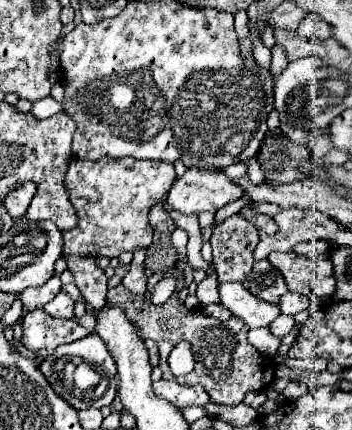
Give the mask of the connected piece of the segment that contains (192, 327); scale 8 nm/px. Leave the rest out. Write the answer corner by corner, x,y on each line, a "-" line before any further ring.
124,285
108,289
108,303
122,305
126,309
128,319
140,329
144,339
154,339
160,347
160,369
164,379
172,379
172,371
168,367
168,355
172,347
180,341
188,341
194,351
196,367
192,373
174,377
178,383
184,385
202,385
210,399
218,405
238,405
242,403
244,395
250,391
264,391
272,379
276,377
276,365
272,359
260,355
246,339
248,327
238,317
230,317
228,321
220,321
216,317
208,317
198,309
188,309
184,301
180,301
178,291
170,295
170,299
162,305
154,305
144,299
144,295
134,295

